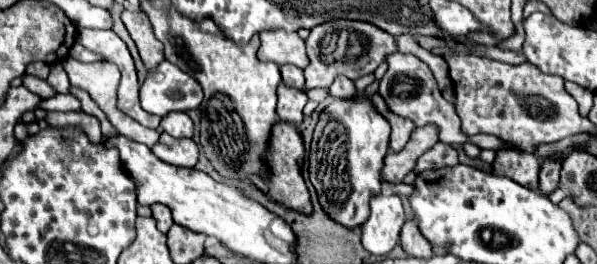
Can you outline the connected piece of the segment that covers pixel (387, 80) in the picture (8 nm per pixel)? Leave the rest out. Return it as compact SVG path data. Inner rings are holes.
M392 53L386 57L388 59L388 71L384 73L382 81L380 81L380 95L386 99L390 111L394 111L400 117L410 119L416 127L434 123L440 127L440 141L450 143L450 145L462 145L466 141L476 143L482 149L492 149L492 151L500 151L502 149L502 141L498 137L492 135L476 135L476 137L466 137L460 131L460 119L454 111L454 105L448 103L440 89L438 83L430 71L430 67L426 63L422 63L416 55L404 55L404 53Z

